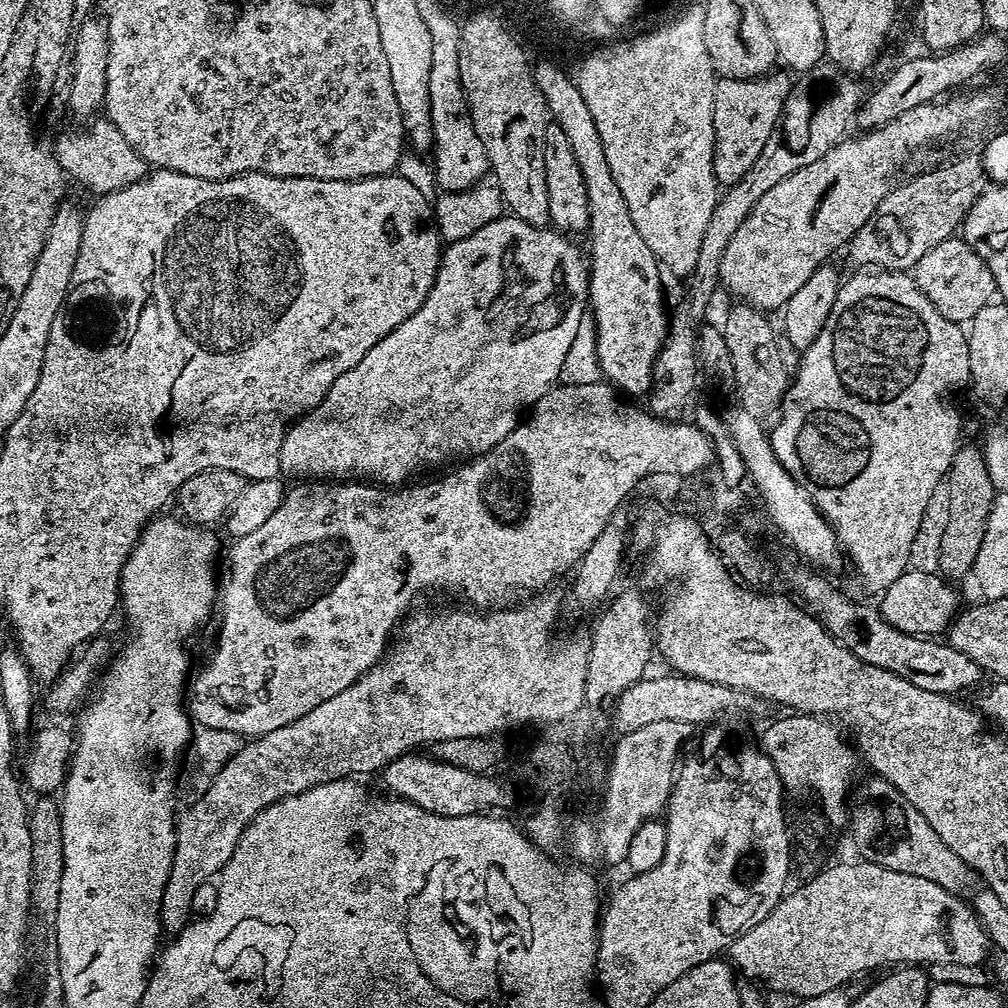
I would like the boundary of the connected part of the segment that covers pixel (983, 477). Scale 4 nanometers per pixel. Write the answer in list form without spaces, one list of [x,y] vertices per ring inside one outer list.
[[[961,446],[956,450],[956,457],[952,459],[952,469],[946,477],[946,488],[948,484],[948,521],[944,524],[944,533],[940,536],[940,553],[936,556],[935,567],[941,576],[952,582],[959,582],[964,576],[967,577],[974,566],[974,558],[978,558],[978,546],[982,546],[984,527],[988,521],[988,515],[992,509],[992,501],[996,499],[997,491],[991,484],[987,473],[987,462],[985,453],[978,447],[967,448]]]

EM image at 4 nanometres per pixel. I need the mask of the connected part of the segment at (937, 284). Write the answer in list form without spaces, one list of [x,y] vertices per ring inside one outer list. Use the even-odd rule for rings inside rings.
[[[963,238],[944,240],[928,254],[923,254],[914,267],[914,279],[932,305],[948,320],[961,326],[971,322],[974,314],[978,314],[982,306],[993,303],[997,295],[994,274]]]

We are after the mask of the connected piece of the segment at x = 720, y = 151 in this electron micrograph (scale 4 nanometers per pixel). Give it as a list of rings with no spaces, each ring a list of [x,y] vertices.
[[[772,70],[754,80],[717,79],[714,90],[714,174],[717,185],[740,183],[754,162],[758,162],[758,154],[762,154],[762,146],[766,146],[766,138],[770,138],[770,130],[774,130],[784,109],[790,87],[787,75],[787,71]]]

